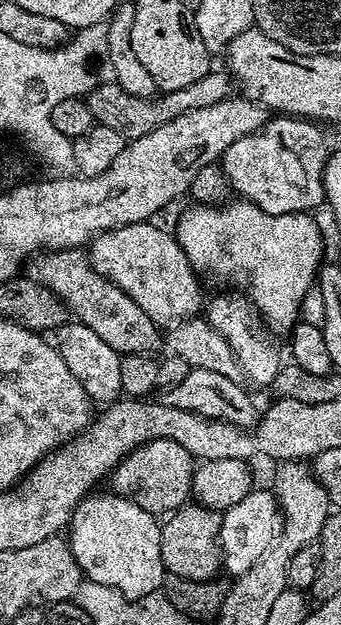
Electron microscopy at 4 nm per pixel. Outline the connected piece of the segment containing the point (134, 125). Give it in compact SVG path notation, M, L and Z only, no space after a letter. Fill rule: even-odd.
M212 71L208 75L204 75L204 79L196 79L196 83L192 83L192 87L180 87L180 91L162 93L151 98L129 94L124 87L115 83L101 85L88 95L88 104L97 124L112 127L122 134L126 141L135 141L148 135L148 131L152 131L188 111L196 111L196 107L212 107L212 103L220 103L225 97L231 96L231 78L225 72L222 73Z

